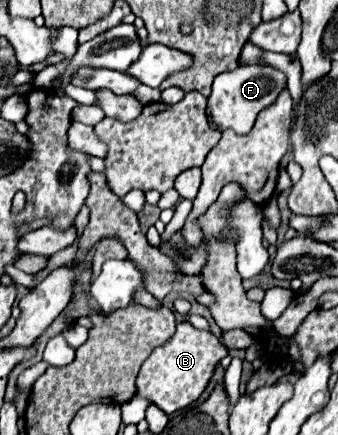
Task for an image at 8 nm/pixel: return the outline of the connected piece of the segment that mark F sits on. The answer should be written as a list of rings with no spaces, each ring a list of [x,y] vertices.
[[[239,66],[231,72],[223,72],[221,76],[215,78],[213,82],[213,92],[207,102],[207,112],[209,112],[209,122],[213,128],[227,130],[233,128],[237,134],[247,134],[255,118],[261,110],[269,108],[277,96],[285,90],[287,78],[281,70],[271,68],[271,66]]]

